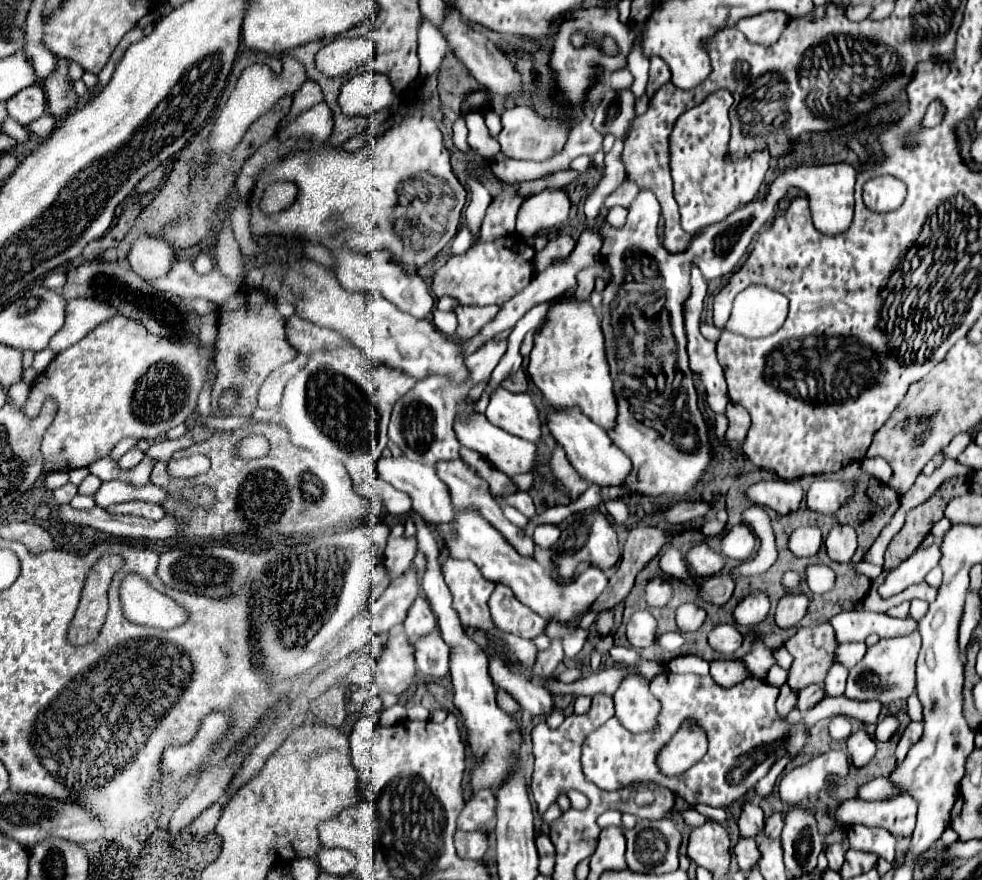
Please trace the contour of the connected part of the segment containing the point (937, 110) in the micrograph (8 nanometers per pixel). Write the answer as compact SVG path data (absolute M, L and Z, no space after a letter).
M932 103L930 107L928 107L928 113L924 115L924 119L922 119L922 127L936 127L940 121L942 121L942 115L944 115L944 109L942 109L942 105L940 103Z

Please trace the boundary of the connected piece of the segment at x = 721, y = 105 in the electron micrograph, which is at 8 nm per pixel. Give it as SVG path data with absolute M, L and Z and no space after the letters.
M726 89L710 93L700 105L688 109L676 119L674 131L670 135L670 167L692 167L692 169L672 169L674 197L680 207L680 225L692 237L700 233L704 227L716 221L724 221L726 215L736 211L740 205L752 201L754 195L758 193L760 183L764 181L766 165L770 161L768 149L750 153L748 159L742 163L728 159L728 141L730 141L728 109L732 101L734 99Z

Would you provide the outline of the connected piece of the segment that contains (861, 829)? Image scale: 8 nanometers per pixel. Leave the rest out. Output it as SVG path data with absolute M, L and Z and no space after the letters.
M852 825L848 833L852 849L868 851L878 857L884 857L886 861L894 861L894 847L896 839L890 831L882 827L866 827L866 825Z

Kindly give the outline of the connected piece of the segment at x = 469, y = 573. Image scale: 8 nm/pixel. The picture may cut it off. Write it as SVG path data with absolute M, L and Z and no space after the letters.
M446 559L442 563L442 575L454 595L454 609L462 625L490 631L494 625L488 611L488 597L494 591L494 583L486 581L472 561Z

